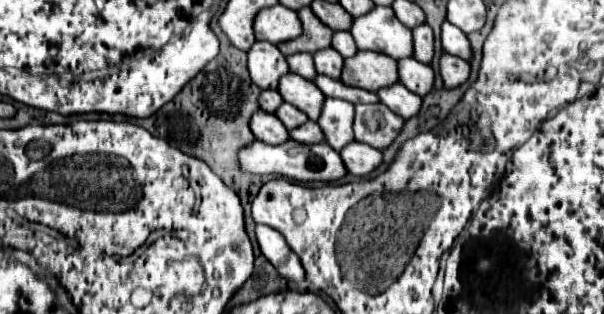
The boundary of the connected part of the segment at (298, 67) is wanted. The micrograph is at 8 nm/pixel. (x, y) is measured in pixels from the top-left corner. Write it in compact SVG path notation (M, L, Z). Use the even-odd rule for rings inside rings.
M305 52L293 54L293 56L287 58L287 62L289 62L289 68L291 68L293 74L299 74L299 76L303 76L307 80L315 80L317 70L315 70L311 54L305 54Z

